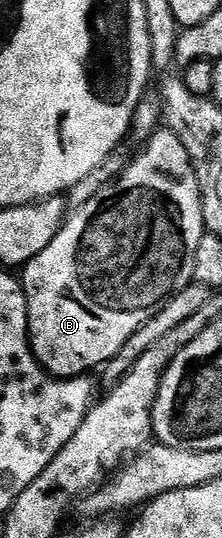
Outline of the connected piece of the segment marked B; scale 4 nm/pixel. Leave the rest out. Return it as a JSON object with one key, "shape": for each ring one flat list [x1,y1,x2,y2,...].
{"shape":[[157,129,143,149,138,157,131,158,115,182,65,220,54,243,42,255,23,266,32,350,53,377,83,377,91,374,91,369,107,365,138,327,149,321,173,293,191,285,196,276,194,255,198,255,198,243,206,232,200,176,182,139,172,129]]}

